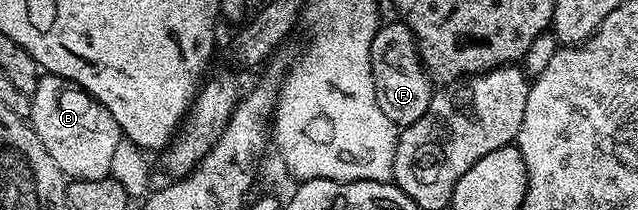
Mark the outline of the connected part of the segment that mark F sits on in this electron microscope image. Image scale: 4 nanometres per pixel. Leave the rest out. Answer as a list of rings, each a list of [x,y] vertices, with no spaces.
[[[399,20],[385,21],[370,44],[370,64],[378,108],[382,108],[382,112],[397,128],[414,124],[414,120],[422,117],[430,104],[434,83],[420,61],[412,29]]]

